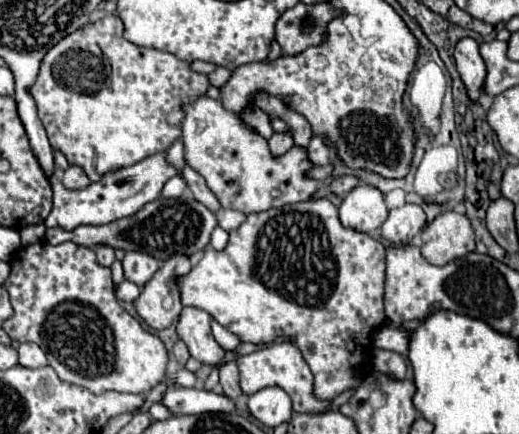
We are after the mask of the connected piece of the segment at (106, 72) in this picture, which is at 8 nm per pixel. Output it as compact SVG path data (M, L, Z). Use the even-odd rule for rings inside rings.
M104 16L102 20L68 34L46 52L36 84L32 86L38 118L48 132L52 148L62 152L68 164L80 166L92 182L100 180L106 172L132 166L156 152L166 152L182 134L180 122L184 112L180 106L204 96L210 86L208 76L190 70L188 62L156 48L136 46L122 36L122 30L124 26L118 16Z

